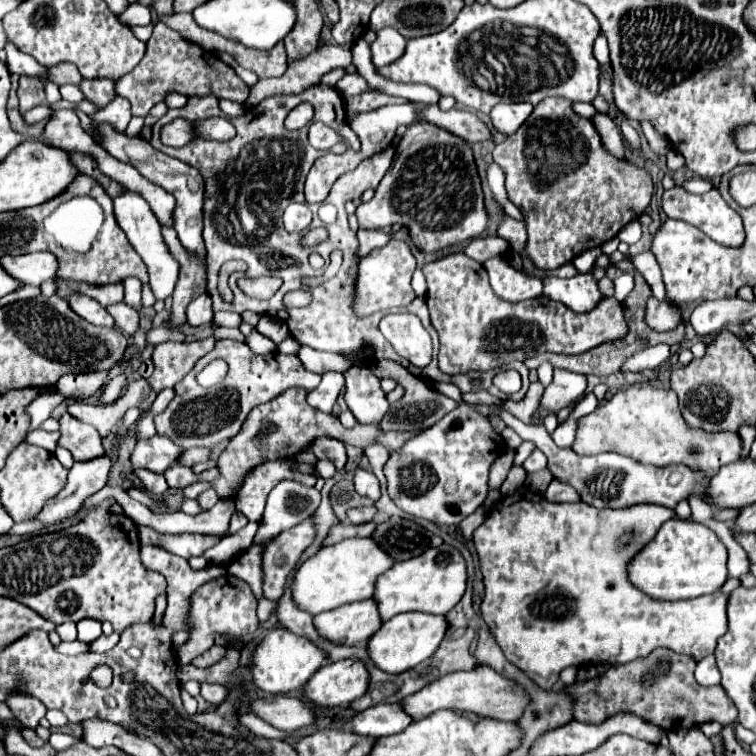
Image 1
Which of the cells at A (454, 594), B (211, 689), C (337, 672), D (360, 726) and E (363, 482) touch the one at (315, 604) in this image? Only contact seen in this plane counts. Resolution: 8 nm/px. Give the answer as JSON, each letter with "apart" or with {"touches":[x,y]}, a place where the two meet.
{"A":{"touches":[378,576]},"B":"apart","C":"apart","D":"apart","E":"apart"}

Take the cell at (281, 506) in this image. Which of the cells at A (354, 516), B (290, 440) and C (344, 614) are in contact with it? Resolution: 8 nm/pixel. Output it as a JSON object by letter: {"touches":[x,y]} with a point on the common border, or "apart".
{"A":"apart","B":"apart","C":"apart"}

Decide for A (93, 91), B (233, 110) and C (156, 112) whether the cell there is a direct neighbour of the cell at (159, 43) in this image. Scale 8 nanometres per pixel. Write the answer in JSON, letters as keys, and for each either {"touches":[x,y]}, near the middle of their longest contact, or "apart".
{"A":{"touches":[115,89]},"B":{"touches":[232,100]},"C":{"touches":[151,108]}}

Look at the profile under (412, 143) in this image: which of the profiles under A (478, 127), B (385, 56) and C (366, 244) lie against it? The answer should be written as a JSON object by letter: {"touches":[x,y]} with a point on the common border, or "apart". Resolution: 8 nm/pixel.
{"A":{"touches":[446,130]},"B":"apart","C":{"touches":[373,228]}}

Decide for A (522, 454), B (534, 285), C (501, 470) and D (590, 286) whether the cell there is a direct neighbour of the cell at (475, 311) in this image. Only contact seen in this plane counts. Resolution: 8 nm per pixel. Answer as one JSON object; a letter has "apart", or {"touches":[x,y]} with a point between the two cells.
{"A":"apart","B":{"touches":[502,298]},"C":"apart","D":{"touches":[568,306]}}

